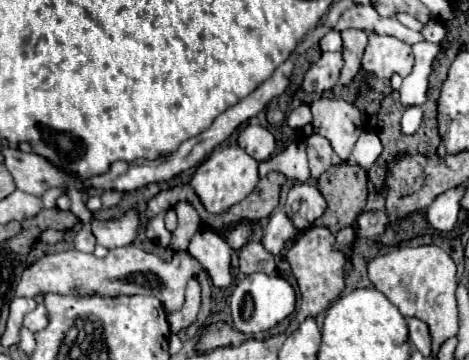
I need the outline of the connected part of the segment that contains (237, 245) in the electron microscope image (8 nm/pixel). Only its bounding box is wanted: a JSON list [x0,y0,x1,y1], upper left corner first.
[226,223,252,249]

